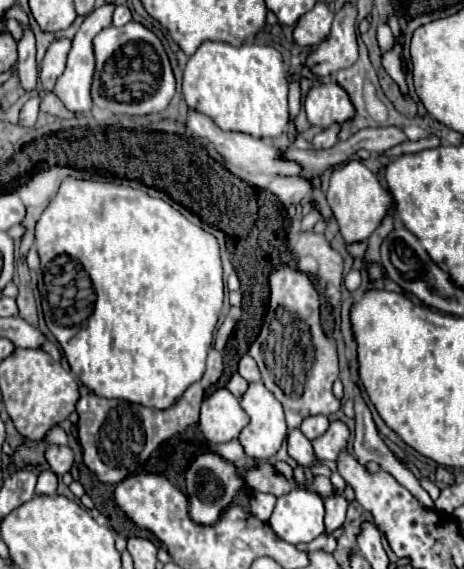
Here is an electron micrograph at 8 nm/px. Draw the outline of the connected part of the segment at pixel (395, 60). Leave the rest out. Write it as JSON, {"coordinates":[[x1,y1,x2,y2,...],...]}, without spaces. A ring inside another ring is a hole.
{"coordinates":[[395,40,395,46,383,54,383,68,387,70,387,74,399,84,401,92,407,94,407,86,405,86,405,74,403,74,403,68,401,68,401,50,403,46]]}

